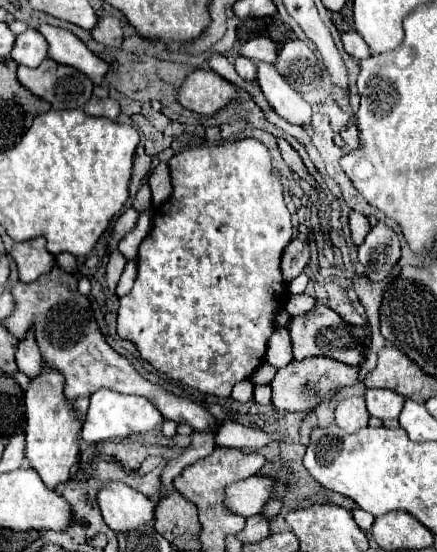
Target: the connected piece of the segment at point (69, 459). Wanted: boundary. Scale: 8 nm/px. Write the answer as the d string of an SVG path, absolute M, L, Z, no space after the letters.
M46 364L42 368L42 374L38 378L32 378L26 390L26 456L32 464L32 468L40 474L42 482L48 488L56 488L60 482L66 482L66 478L72 472L72 466L78 464L80 454L80 432L82 432L82 420L78 410L72 406L70 400L64 398L64 378L56 370L50 370Z

